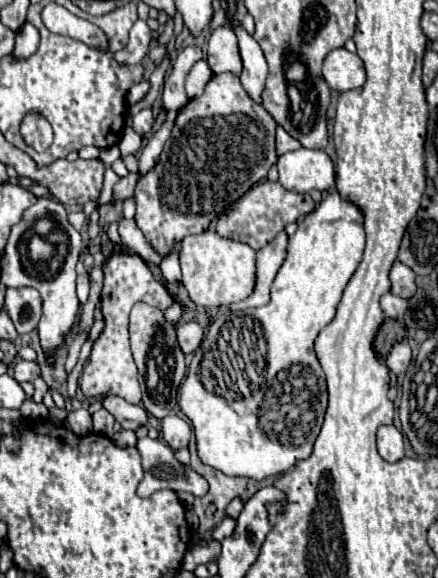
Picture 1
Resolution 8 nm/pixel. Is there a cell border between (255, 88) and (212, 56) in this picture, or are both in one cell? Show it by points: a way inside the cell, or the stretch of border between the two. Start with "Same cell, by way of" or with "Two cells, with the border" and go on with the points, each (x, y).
Two cells, with the border (233, 28), (238, 39), (240, 56), (242, 57), (243, 62), (243, 70), (240, 74), (240, 77)

